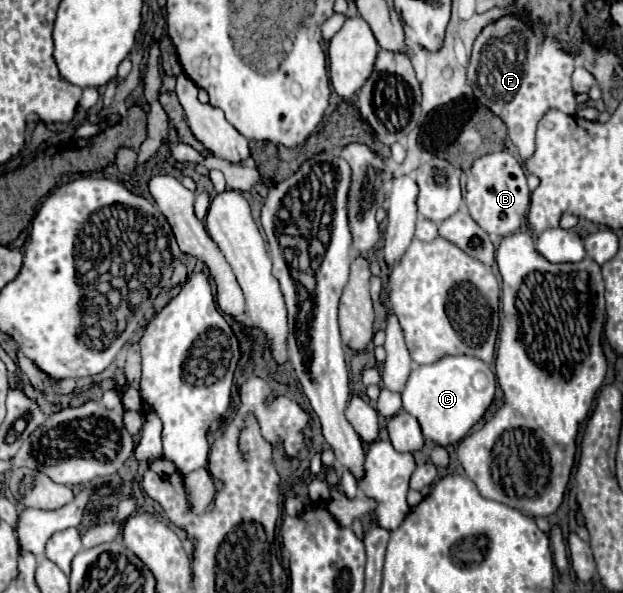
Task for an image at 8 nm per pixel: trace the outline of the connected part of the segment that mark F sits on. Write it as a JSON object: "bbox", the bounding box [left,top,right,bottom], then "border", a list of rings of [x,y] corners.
{"bbox":[470,16,576,160],"border":[[[504,16],[496,24],[486,26],[474,42],[470,64],[474,68],[472,80],[476,80],[474,96],[504,120],[522,160],[532,154],[536,124],[548,108],[576,114],[576,98],[570,82],[574,56],[566,54],[558,40],[540,40],[518,16]]]}

